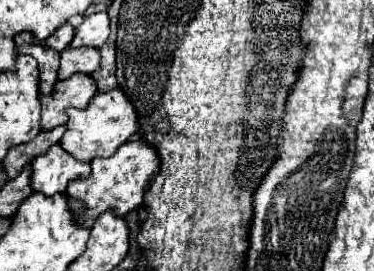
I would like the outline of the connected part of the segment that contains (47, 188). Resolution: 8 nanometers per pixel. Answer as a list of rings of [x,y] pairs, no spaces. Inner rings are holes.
[[[56,143],[48,149],[48,153],[32,161],[30,187],[32,191],[50,197],[56,193],[64,193],[70,181],[88,177],[88,171],[90,171],[90,163],[74,159]]]

